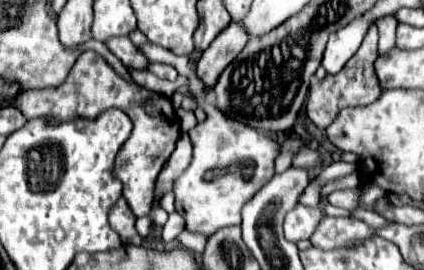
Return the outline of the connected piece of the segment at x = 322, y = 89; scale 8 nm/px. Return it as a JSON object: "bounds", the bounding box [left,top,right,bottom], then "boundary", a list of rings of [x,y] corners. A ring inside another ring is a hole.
{"bounds":[307,24,381,128],"boundary":[[[371,24],[367,28],[367,34],[363,38],[361,48],[355,52],[355,56],[341,68],[337,74],[327,74],[321,82],[313,84],[309,88],[309,98],[307,98],[307,116],[311,118],[313,124],[319,128],[327,128],[339,114],[339,110],[347,106],[365,106],[375,102],[381,96],[381,86],[373,68],[373,62],[377,60],[377,26]]]}

